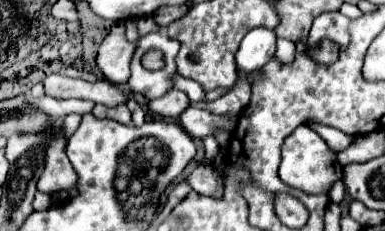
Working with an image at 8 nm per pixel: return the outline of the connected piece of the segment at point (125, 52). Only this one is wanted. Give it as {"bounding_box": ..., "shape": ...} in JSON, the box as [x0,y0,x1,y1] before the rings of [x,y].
{"bounding_box":[97,21,135,85],"shape":[[[117,21],[101,41],[97,55],[97,67],[101,69],[107,81],[115,85],[127,83],[133,51],[135,45],[129,43],[125,37],[125,21]]]}

